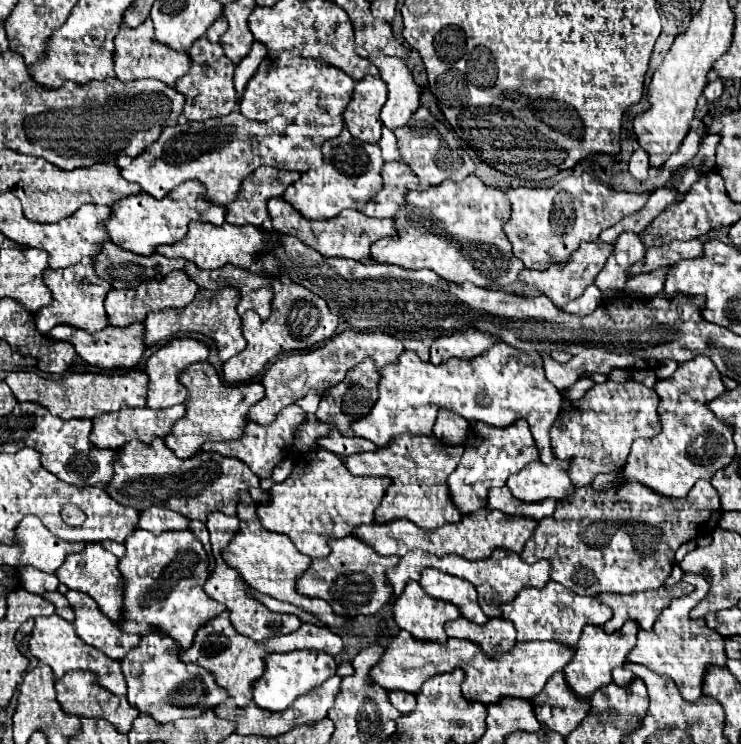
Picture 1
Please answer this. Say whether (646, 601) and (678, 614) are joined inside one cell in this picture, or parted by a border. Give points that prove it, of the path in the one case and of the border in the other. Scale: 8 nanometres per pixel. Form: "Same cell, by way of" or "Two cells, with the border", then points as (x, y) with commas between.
Two cells, with the border (639, 629), (650, 631), (653, 628), (654, 622), (660, 617), (662, 610), (674, 598), (688, 595), (693, 591), (691, 585), (687, 585), (682, 581)

